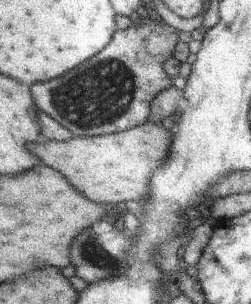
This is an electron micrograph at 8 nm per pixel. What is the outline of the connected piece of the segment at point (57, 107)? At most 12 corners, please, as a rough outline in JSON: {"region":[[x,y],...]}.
{"region":[[117,28],[100,54],[32,84],[72,136],[148,120],[176,28]]}

